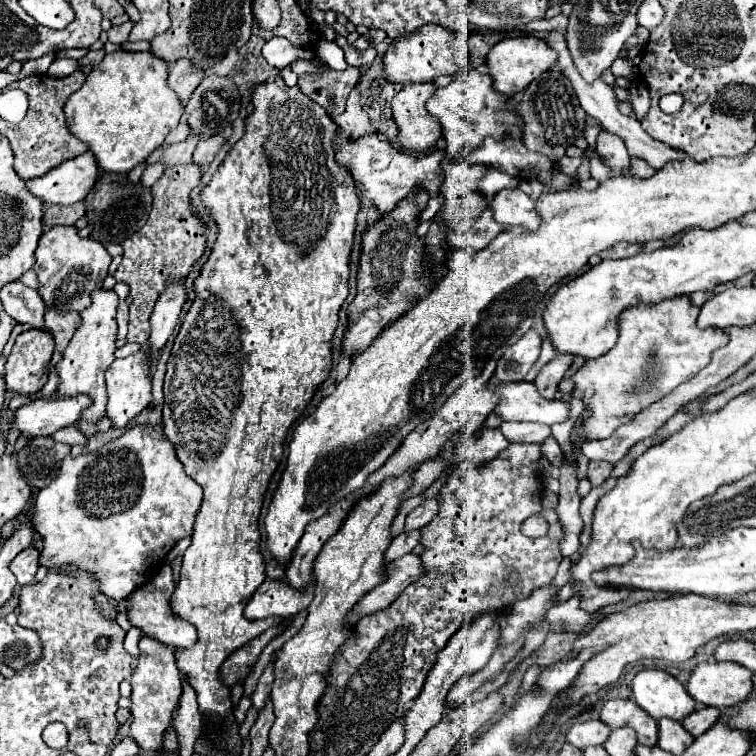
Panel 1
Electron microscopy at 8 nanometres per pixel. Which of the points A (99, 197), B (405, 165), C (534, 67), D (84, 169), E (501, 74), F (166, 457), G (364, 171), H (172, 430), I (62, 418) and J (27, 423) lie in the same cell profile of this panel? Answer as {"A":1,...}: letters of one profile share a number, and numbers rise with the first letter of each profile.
{"A":1,"B":2,"C":3,"D":4,"E":3,"F":5,"G":2,"H":6,"I":7,"J":7}

